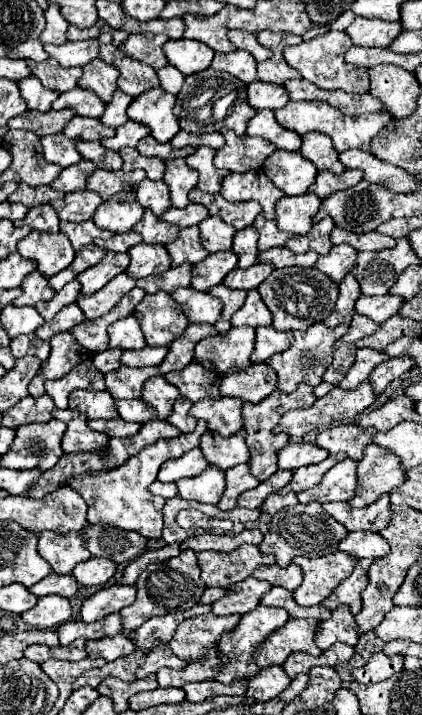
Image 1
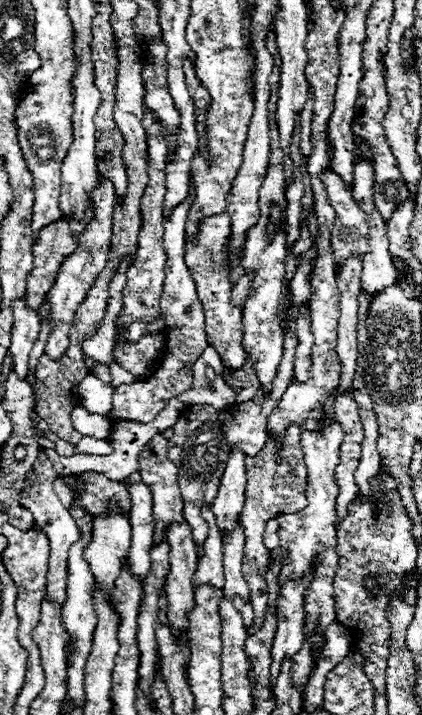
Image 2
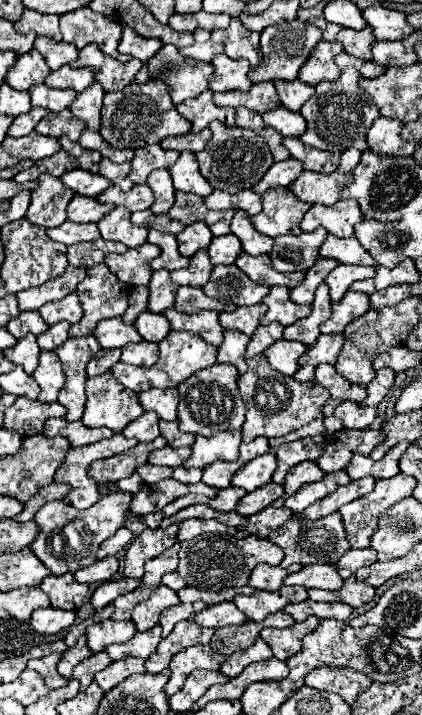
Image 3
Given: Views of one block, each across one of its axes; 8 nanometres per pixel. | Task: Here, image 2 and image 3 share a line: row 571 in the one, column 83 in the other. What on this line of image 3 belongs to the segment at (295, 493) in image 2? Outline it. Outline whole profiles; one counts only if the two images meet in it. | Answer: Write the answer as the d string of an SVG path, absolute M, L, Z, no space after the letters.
M96 238L92 242L78 242L68 246L68 264L76 268L92 268L104 260L106 254L118 252L122 254L128 246L120 242L110 242L104 238Z

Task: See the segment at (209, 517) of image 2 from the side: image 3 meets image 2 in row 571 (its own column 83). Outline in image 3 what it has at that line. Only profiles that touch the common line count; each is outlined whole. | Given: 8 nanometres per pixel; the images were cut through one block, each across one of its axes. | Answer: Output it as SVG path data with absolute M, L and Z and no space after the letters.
M74 194L74 198L68 204L68 220L72 220L72 222L98 222L110 210L112 210L112 204L100 204L94 198Z

